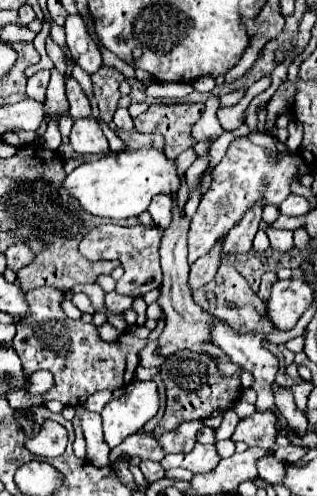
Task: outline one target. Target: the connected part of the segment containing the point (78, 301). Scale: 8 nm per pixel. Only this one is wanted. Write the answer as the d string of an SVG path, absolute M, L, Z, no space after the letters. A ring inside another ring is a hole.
M84 293L74 294L72 302L82 313L90 313L92 315L95 313L95 309L91 301Z

